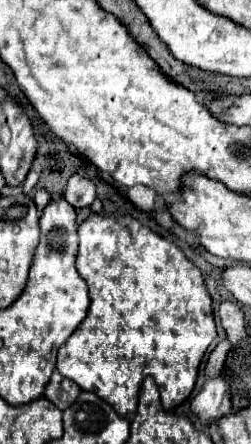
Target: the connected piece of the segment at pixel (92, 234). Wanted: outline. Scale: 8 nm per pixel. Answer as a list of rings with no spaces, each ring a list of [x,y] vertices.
[[[88,216],[80,228],[80,248],[76,268],[90,288],[90,310],[82,326],[58,350],[56,368],[62,376],[74,380],[82,390],[96,392],[122,418],[136,412],[136,398],[146,376],[156,380],[162,396],[162,408],[170,410],[182,404],[196,382],[196,372],[204,352],[216,338],[212,298],[204,286],[200,270],[168,238],[148,230],[130,216]]]

